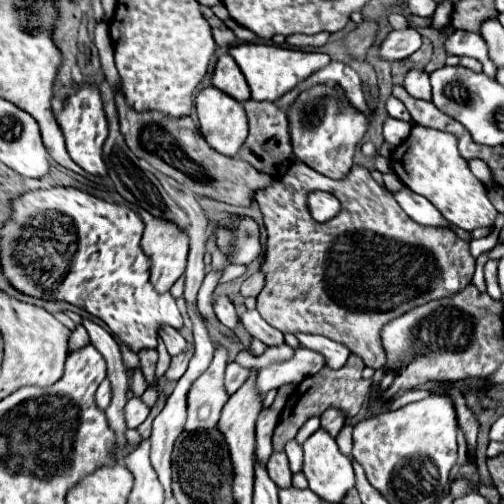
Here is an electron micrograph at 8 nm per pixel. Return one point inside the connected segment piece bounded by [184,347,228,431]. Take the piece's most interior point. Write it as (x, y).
(204, 406)

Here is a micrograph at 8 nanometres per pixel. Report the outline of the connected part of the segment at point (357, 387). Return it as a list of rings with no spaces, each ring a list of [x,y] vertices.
[[[350,355],[348,363],[342,369],[334,371],[330,367],[324,367],[316,375],[304,379],[296,387],[296,391],[288,397],[288,401],[286,401],[282,413],[280,413],[280,421],[278,421],[276,429],[274,429],[274,449],[282,451],[284,443],[290,441],[290,439],[294,439],[296,433],[298,433],[298,429],[312,415],[322,415],[328,407],[336,407],[336,409],[344,411],[346,417],[354,417],[360,411],[360,407],[362,407],[362,403],[364,403],[364,399],[366,399],[366,395],[370,391],[370,381],[362,379],[362,369],[364,369],[362,359],[358,355]]]

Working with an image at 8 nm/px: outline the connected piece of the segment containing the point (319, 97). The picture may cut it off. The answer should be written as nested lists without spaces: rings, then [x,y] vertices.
[[[314,85],[296,97],[286,115],[290,123],[294,157],[330,179],[344,179],[354,165],[354,153],[368,133],[370,121],[368,115],[356,109],[348,99],[332,99],[332,93],[336,93],[332,85]]]

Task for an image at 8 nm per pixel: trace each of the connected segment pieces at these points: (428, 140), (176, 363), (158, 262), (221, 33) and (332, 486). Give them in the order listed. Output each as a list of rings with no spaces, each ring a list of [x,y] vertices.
[[[414,125],[410,137],[392,153],[392,169],[408,189],[426,197],[448,221],[452,221],[452,225],[464,231],[494,225],[498,213],[484,193],[484,185],[472,175],[468,163],[460,157],[452,133]]]
[[[186,349],[186,351],[182,351],[180,355],[172,357],[170,367],[168,367],[168,371],[164,373],[164,375],[166,375],[166,379],[168,379],[168,381],[178,381],[178,379],[184,375],[184,371],[186,371],[186,367],[188,367],[188,361],[190,361],[190,357],[192,357],[192,349]]]
[[[138,209],[138,213],[146,223],[142,249],[152,261],[150,283],[156,291],[164,293],[184,273],[188,257],[188,233],[178,229],[178,225],[172,225],[172,221],[152,217],[152,213],[144,209]]]
[[[202,7],[202,13],[204,13],[204,17],[208,19],[208,23],[212,27],[212,35],[214,35],[216,45],[234,45],[236,43],[236,35],[212,13],[210,7]]]
[[[318,429],[314,435],[308,437],[308,441],[302,445],[304,447],[304,475],[308,479],[308,487],[324,501],[328,503],[340,503],[344,495],[354,487],[354,469],[350,457],[342,455],[336,441],[324,431]]]

